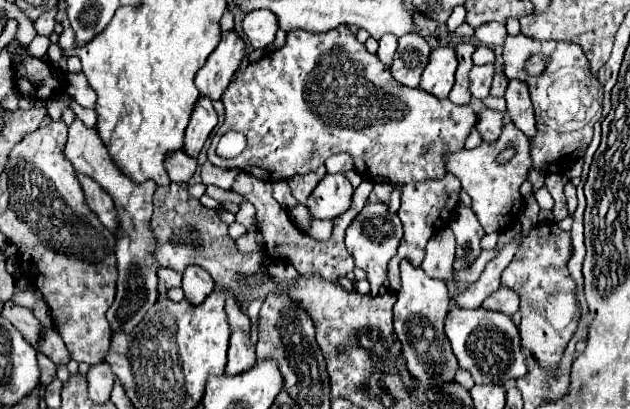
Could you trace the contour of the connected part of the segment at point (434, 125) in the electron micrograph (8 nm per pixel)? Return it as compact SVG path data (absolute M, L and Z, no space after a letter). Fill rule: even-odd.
M338 25L324 33L308 33L300 29L290 31L282 49L270 51L260 61L250 63L246 71L230 83L222 95L222 103L226 111L224 123L212 137L208 161L216 167L246 169L246 173L272 183L316 171L336 153L348 153L354 159L360 177L374 183L396 185L440 179L446 175L444 155L456 153L456 149L464 147L464 141L478 117L468 105L454 105L450 99L438 99L418 87L408 89L394 81L388 67L358 43L346 25ZM230 129L242 131L248 145L236 159L222 159L216 155L216 145Z

